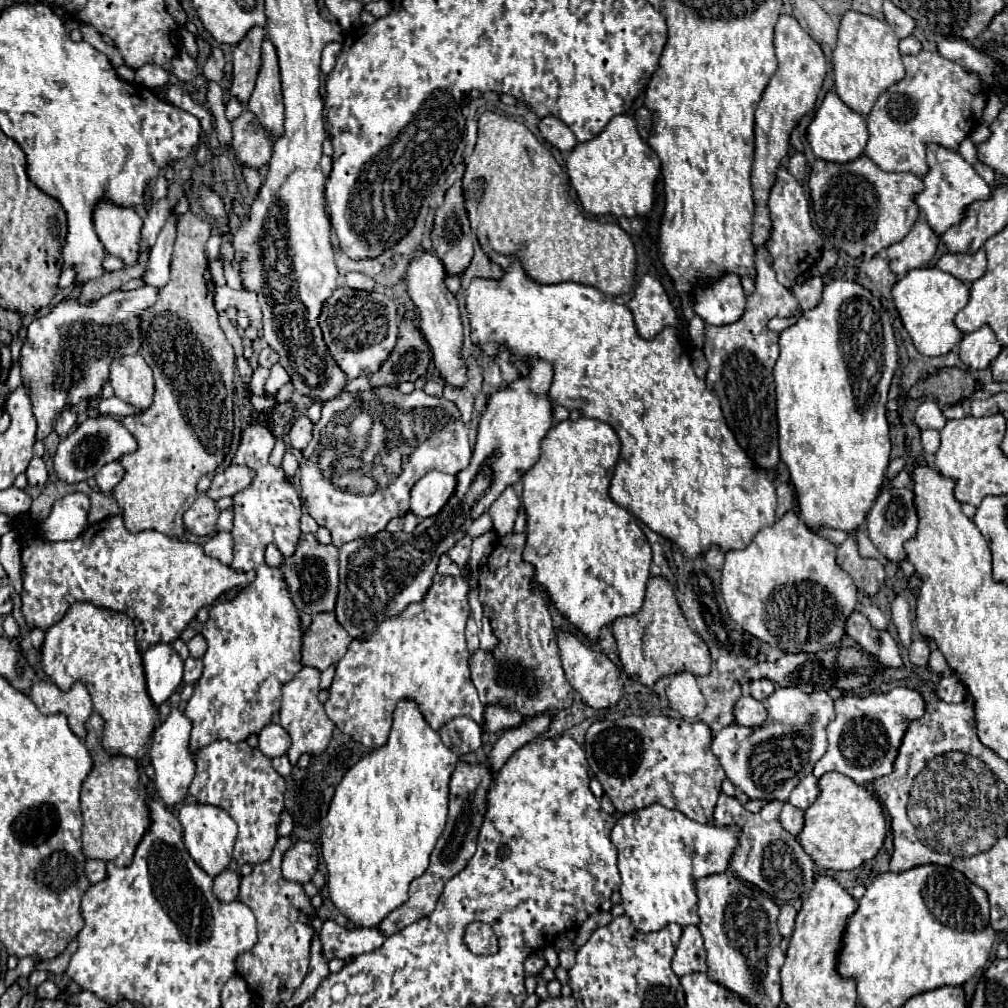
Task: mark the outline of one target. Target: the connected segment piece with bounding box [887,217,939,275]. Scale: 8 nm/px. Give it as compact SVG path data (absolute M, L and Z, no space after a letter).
M921 217L903 241L887 247L891 271L897 275L905 275L911 269L927 265L937 251L937 241L939 239L931 231L929 223Z

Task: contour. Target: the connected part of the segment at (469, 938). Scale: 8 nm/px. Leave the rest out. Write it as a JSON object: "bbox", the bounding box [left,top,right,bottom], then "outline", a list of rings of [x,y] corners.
{"bbox":[465,923,497,955],"outline":[[[471,923],[465,931],[465,945],[475,955],[491,955],[497,947],[497,935],[491,931],[491,925],[487,923]]]}

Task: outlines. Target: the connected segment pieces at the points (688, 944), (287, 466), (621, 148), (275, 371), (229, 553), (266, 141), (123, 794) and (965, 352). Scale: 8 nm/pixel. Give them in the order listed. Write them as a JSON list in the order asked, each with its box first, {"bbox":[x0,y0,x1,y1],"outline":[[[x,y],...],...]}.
[{"bbox":[673,925,705,975],"outline":[[[689,925],[683,929],[681,941],[677,945],[677,951],[673,955],[673,971],[675,975],[705,971],[705,947],[703,937],[695,925]]]},{"bbox":[283,451,299,479],"outline":[[[287,451],[285,453],[285,459],[283,459],[283,471],[285,471],[287,479],[293,479],[295,473],[297,473],[297,469],[299,469],[299,463],[297,463],[293,451]]]},{"bbox":[565,115,659,219],"outline":[[[615,115],[595,139],[577,143],[567,155],[565,165],[585,211],[593,215],[625,215],[629,219],[651,211],[653,185],[659,175],[659,157],[639,137],[631,115]]]},{"bbox":[263,363,289,397],"outline":[[[275,363],[270,369],[270,375],[267,379],[267,385],[265,385],[265,393],[263,395],[265,397],[271,397],[273,393],[277,393],[288,382],[289,375],[287,375],[287,371],[279,363]]]},{"bbox":[203,531,233,565],"outline":[[[225,531],[213,533],[207,539],[207,543],[203,545],[203,549],[205,549],[205,553],[209,557],[215,557],[221,563],[229,565],[231,559],[233,559],[233,539],[231,539],[231,533],[225,533]]]},{"bbox":[233,109,273,169],"outline":[[[245,109],[233,123],[233,151],[241,165],[261,169],[269,163],[273,151],[271,133],[257,121],[257,117]]]},{"bbox":[81,713,149,867],"outline":[[[93,713],[87,719],[85,747],[91,753],[93,769],[81,787],[81,815],[83,815],[83,855],[87,859],[113,861],[117,867],[127,867],[133,859],[135,847],[149,827],[145,795],[139,783],[137,763],[131,757],[109,755],[101,745],[103,719]]]},{"bbox":[959,325,1001,371],"outline":[[[983,325],[981,329],[977,329],[973,333],[965,333],[959,343],[959,349],[961,349],[959,357],[961,357],[963,365],[967,369],[979,371],[979,369],[987,369],[991,365],[991,361],[999,355],[1001,345],[997,343],[991,327]]]}]

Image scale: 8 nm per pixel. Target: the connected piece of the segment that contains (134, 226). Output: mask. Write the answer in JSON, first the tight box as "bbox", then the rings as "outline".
{"bbox":[95,199,143,267],"outline":[[[107,199],[95,209],[95,231],[109,255],[123,259],[127,267],[137,263],[143,219],[131,207],[117,207]]]}

